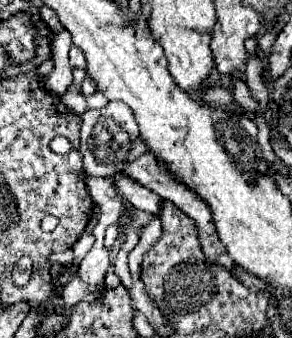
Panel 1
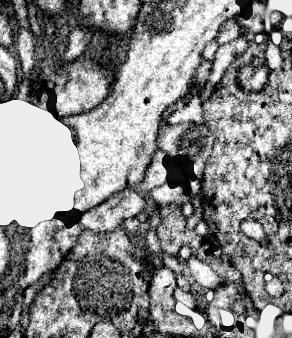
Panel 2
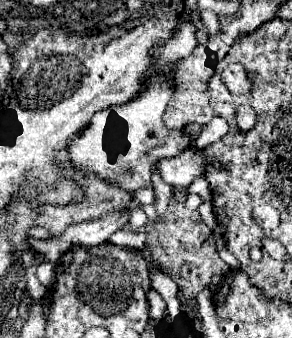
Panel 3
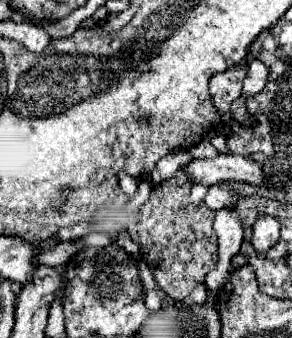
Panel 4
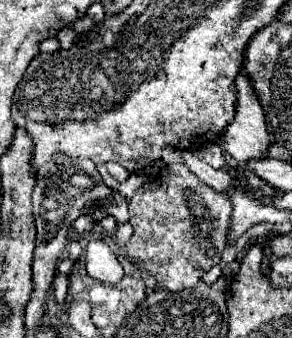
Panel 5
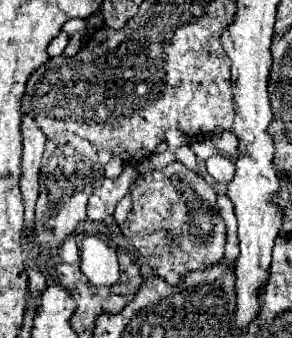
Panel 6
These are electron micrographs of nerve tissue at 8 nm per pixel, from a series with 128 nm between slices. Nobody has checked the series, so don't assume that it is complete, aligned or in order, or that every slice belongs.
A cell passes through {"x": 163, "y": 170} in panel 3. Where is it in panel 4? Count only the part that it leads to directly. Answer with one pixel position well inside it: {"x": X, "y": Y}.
{"x": 221, "y": 168}

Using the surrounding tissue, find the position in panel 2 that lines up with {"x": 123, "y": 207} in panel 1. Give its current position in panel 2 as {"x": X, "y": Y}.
{"x": 168, "y": 207}

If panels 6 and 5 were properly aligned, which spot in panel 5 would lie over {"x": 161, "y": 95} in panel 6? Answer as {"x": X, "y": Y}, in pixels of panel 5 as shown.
{"x": 161, "y": 95}

